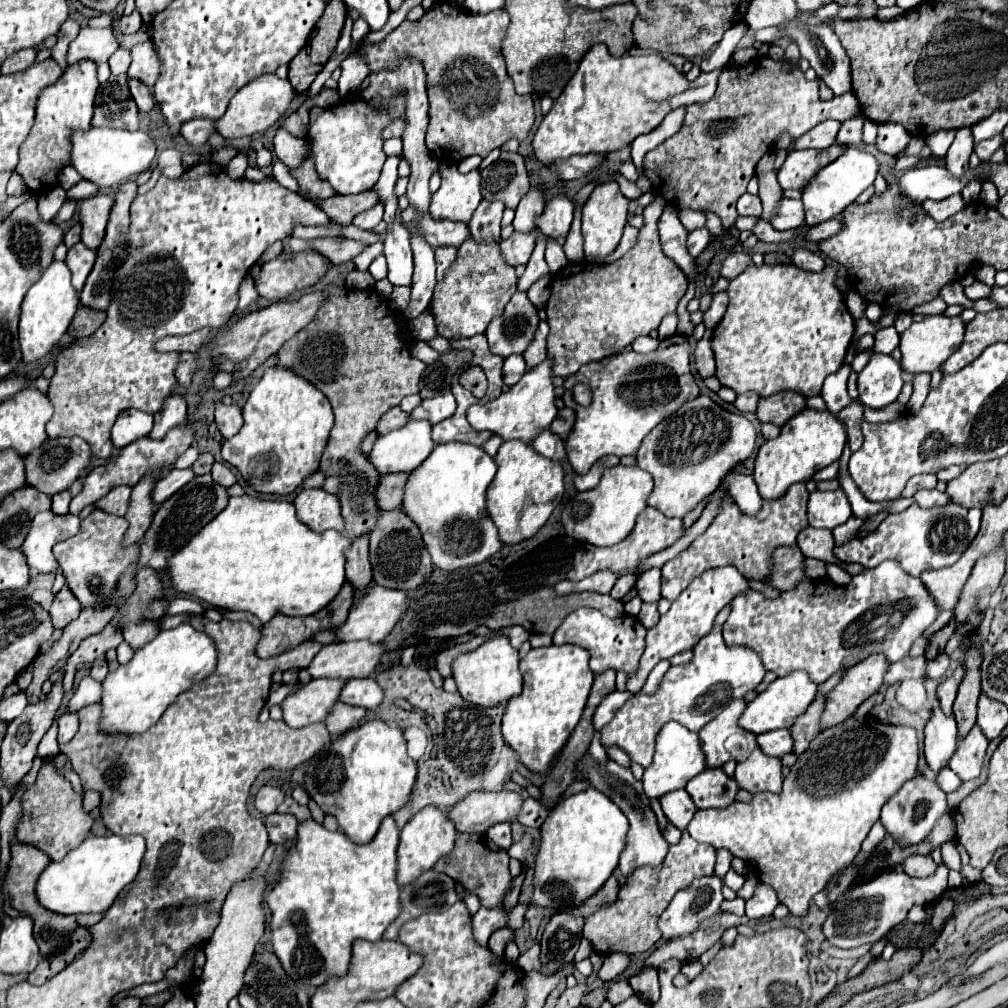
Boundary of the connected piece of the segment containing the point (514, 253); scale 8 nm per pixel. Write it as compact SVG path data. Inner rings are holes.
M514 231L510 239L500 241L500 251L502 251L506 263L512 267L516 267L520 263L528 263L530 253L532 253L534 243L536 243L536 237L538 237L538 231L532 231L528 235Z

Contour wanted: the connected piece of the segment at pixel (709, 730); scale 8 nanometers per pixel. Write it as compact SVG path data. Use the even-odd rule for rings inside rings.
M734 699L716 719L698 731L708 767L722 767L726 761L744 761L756 749L756 735L738 725L746 705L744 699Z

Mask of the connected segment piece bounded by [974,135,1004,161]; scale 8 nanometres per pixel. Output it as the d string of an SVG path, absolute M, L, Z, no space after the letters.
M996 135L996 137L988 139L988 141L976 143L976 145L974 145L974 151L976 151L976 155L978 155L982 161L988 161L988 159L990 159L990 155L992 155L998 147L1002 147L1002 145L1004 145L1002 137L1000 137L1000 135Z

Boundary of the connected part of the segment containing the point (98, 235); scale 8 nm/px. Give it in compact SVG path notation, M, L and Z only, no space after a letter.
M98 193L80 203L80 219L82 219L82 243L96 251L106 235L106 225L110 219L114 197L110 193Z

